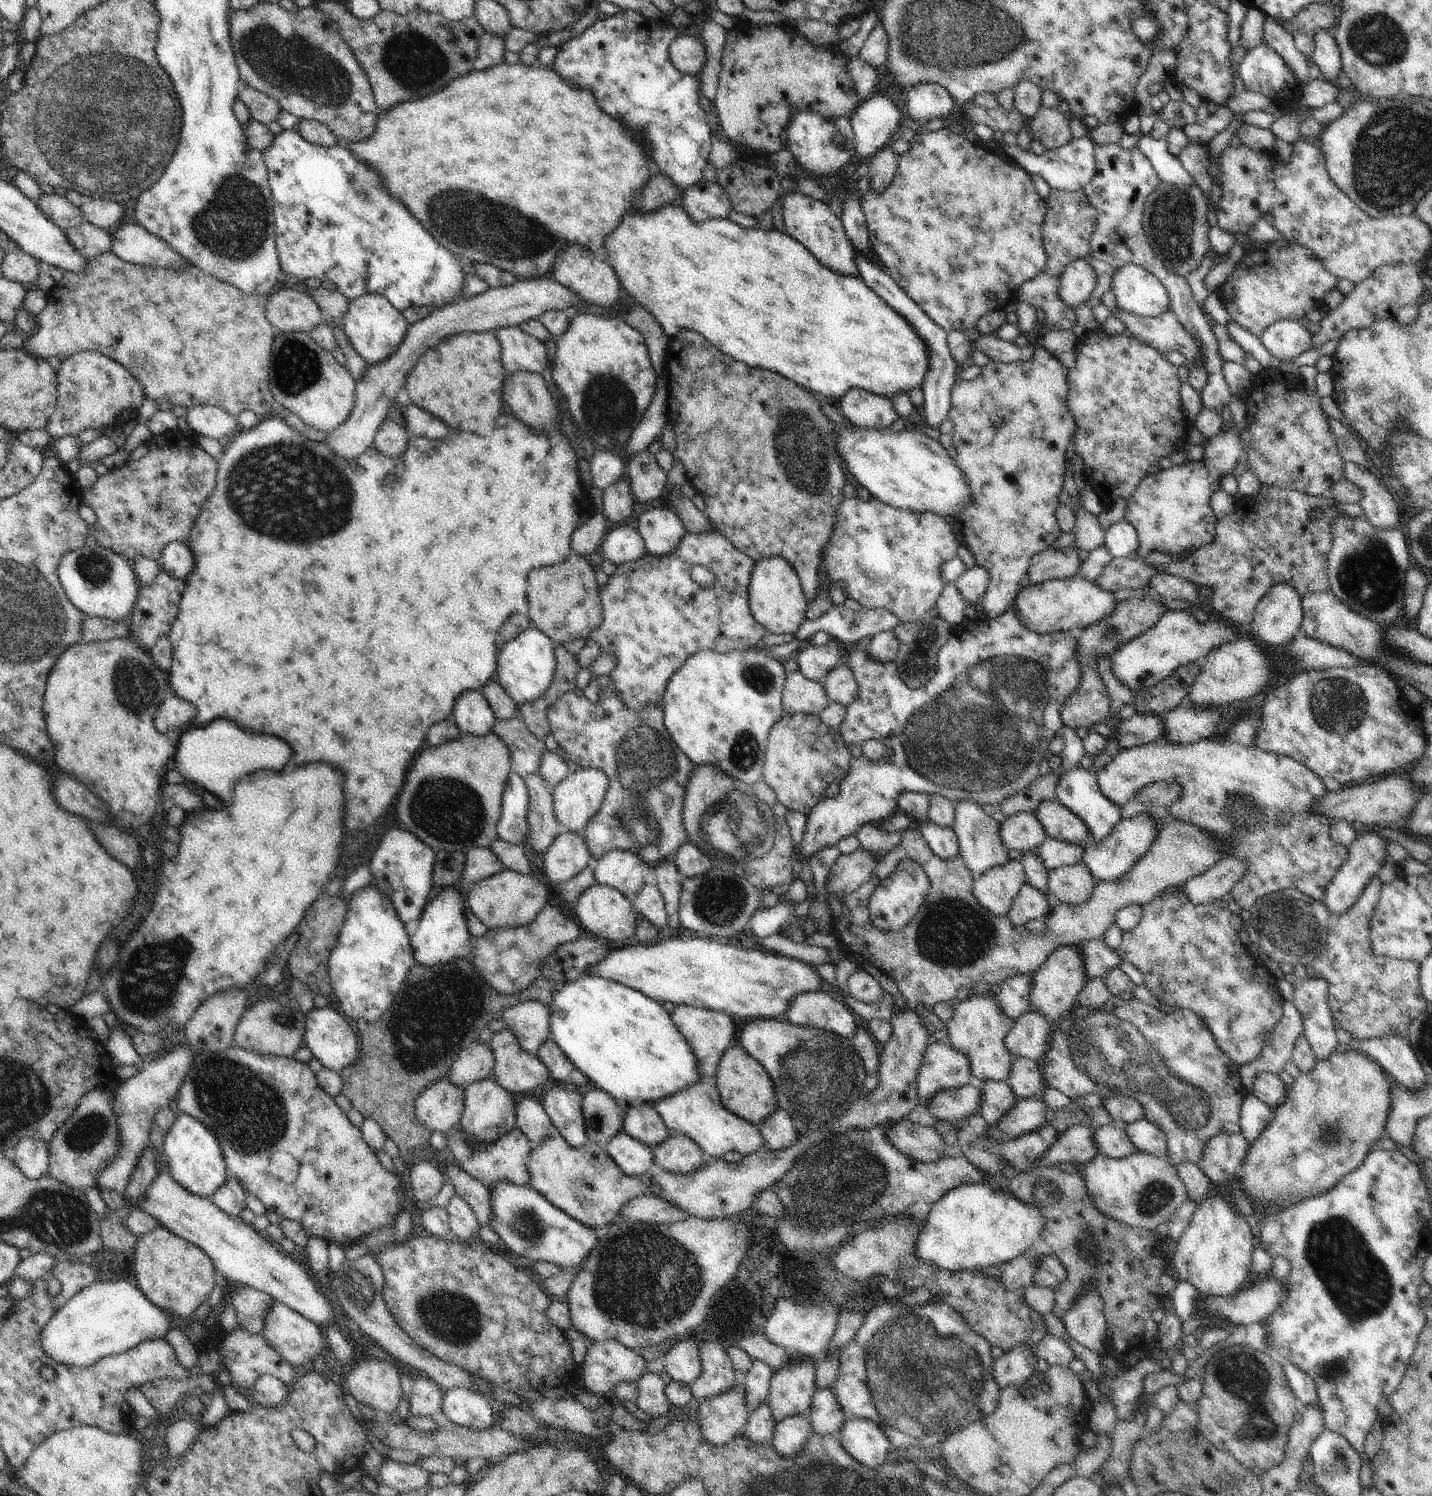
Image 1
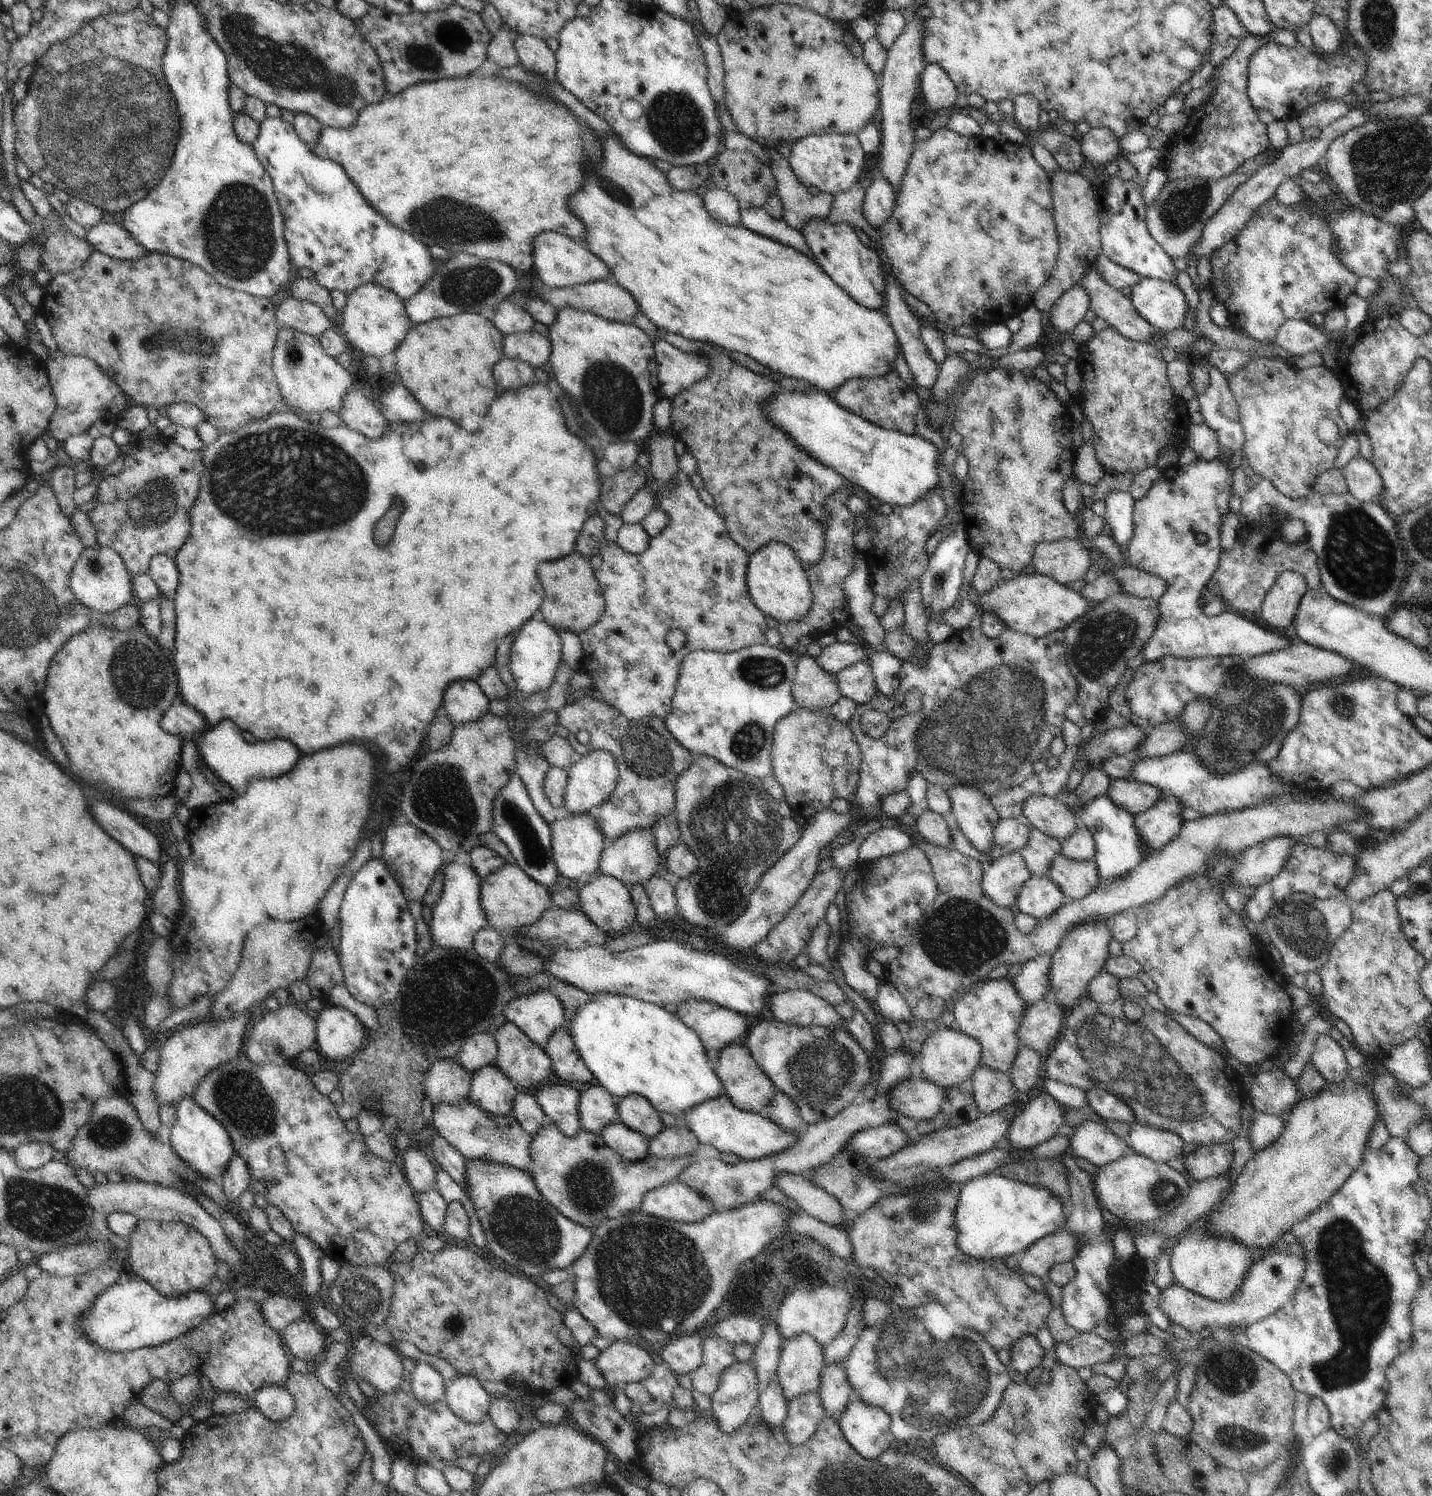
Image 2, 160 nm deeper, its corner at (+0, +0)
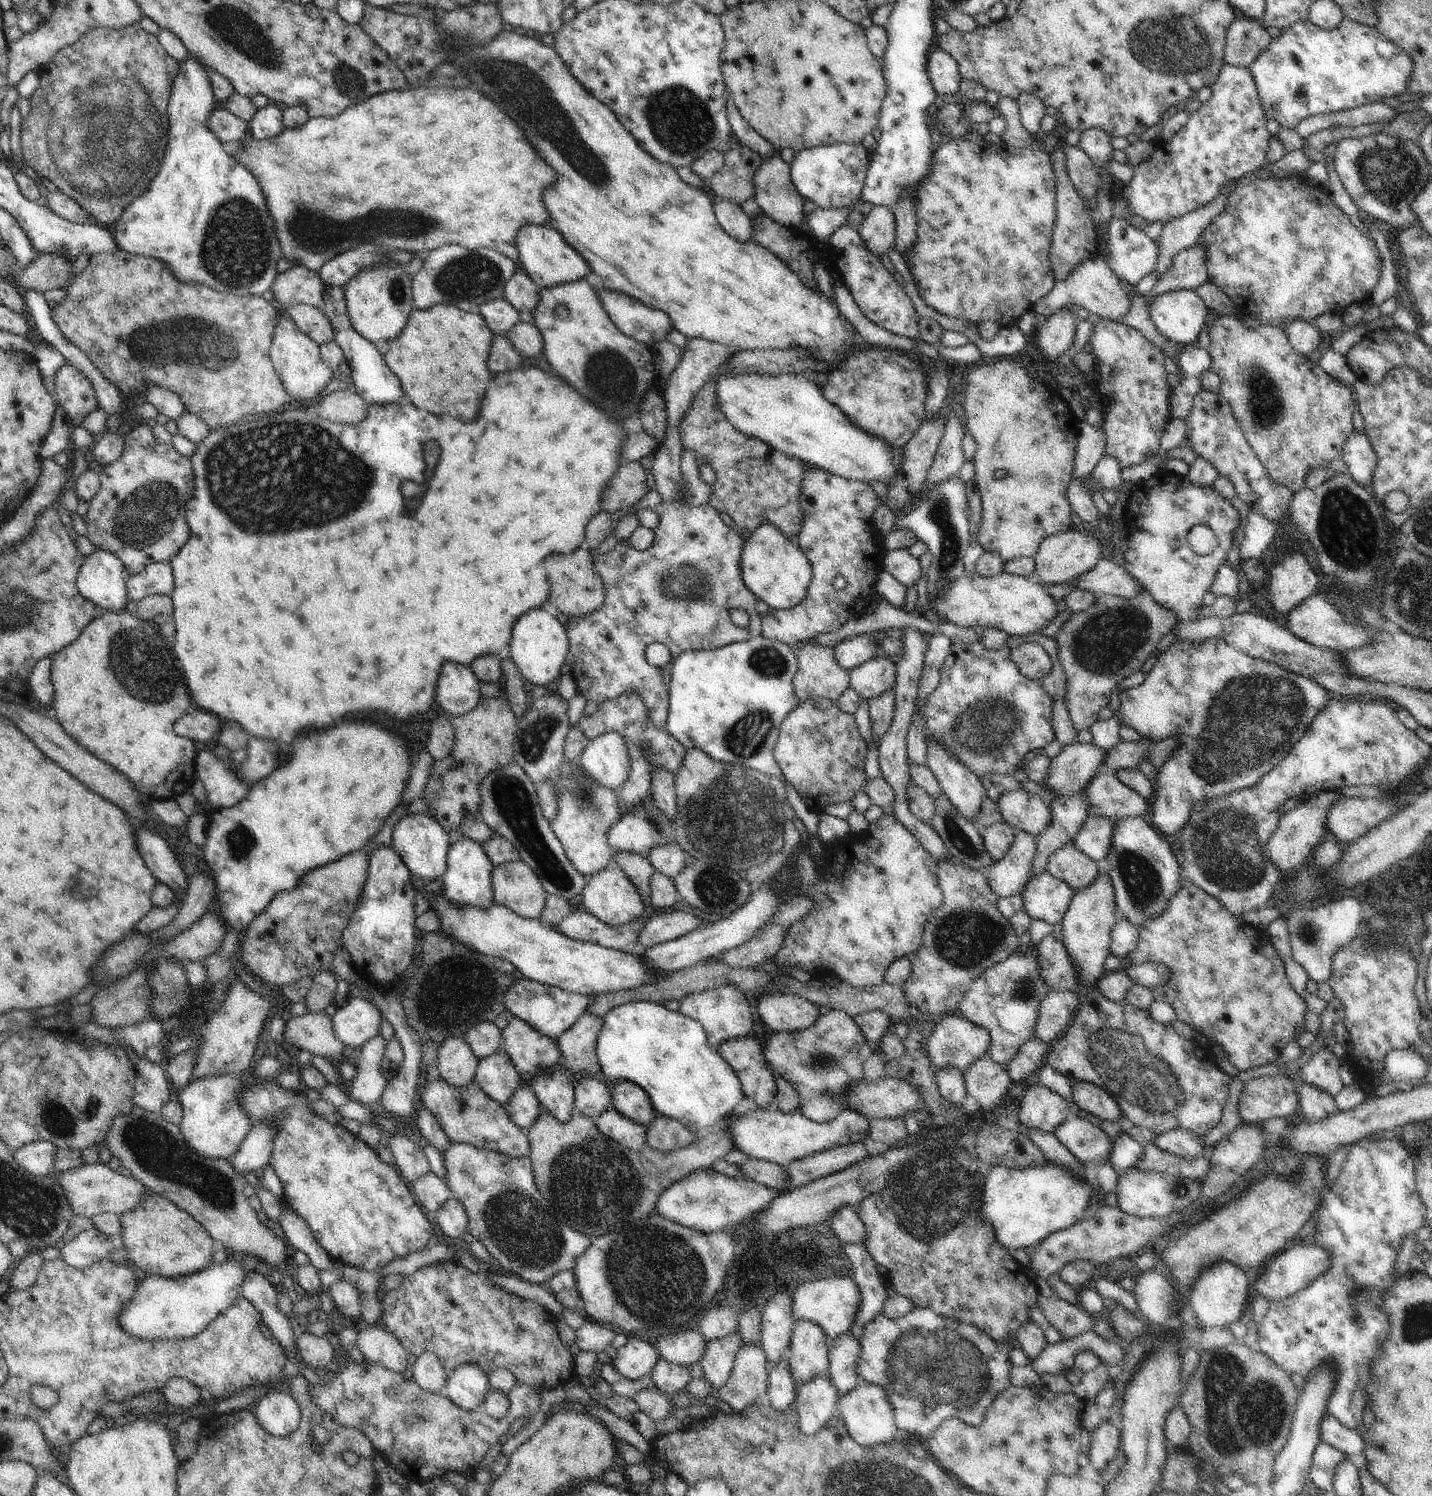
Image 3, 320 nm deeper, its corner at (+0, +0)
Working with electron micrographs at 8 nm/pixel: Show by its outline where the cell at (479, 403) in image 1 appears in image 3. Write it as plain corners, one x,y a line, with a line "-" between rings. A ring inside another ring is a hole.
442,303
426,310
414,308
402,332
388,341
388,352
383,354
388,368
400,379
405,400
432,414
450,414
462,422
470,422
482,404
484,392
490,384
488,350
493,343
493,332
480,313
469,313
452,303

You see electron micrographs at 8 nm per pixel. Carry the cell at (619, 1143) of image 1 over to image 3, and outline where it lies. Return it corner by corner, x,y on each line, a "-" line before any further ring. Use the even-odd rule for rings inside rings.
614,1108
605,1110
593,1121
604,1135
624,1148
642,1150
647,1141
648,1127
634,1122

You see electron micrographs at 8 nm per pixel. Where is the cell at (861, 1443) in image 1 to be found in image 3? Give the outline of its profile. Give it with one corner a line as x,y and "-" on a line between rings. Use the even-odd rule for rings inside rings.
859,1382
850,1392
839,1397
840,1416
850,1436
862,1446
872,1447
877,1444
889,1443
898,1428
894,1405
887,1392
874,1383

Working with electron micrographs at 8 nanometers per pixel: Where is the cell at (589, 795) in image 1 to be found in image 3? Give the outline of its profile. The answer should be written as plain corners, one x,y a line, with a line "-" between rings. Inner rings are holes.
616,731
604,733
590,741
578,762
588,779
614,790
619,790
631,771
625,740

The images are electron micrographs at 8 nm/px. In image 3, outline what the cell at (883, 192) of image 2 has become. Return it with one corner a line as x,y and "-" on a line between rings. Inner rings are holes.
874,207
870,214
864,216
859,228
859,235
866,250
880,260
885,259
895,246
897,224
895,214
886,207

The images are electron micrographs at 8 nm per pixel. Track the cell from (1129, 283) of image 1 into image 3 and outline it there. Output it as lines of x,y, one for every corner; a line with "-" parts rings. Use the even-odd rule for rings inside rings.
1180,289
1156,297
1149,312
1156,330
1166,336
1168,342
1186,348
1196,344
1209,308
1196,291

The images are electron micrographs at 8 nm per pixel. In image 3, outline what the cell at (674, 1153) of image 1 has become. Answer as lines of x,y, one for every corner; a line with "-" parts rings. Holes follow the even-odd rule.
657,1114
648,1126
649,1145
659,1151
675,1151
692,1144
696,1139
696,1134
674,1117

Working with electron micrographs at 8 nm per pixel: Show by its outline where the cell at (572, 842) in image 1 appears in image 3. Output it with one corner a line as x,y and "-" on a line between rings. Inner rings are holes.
577,759
567,762
572,772
568,778
557,776
553,784
557,795
557,813
551,822
551,829
565,850
568,860
585,877
595,875
613,864
611,844
608,842
609,830
623,817
625,812
619,805
618,790
603,787
588,779
581,771

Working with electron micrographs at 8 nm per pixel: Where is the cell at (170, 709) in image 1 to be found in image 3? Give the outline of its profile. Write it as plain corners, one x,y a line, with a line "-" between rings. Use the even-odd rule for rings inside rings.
191,704
180,720
173,726
173,731
180,736
195,740
196,743
208,744
220,732
218,716
200,710
196,704

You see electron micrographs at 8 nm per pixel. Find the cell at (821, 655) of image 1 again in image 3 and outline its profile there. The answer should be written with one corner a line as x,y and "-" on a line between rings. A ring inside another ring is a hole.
862,633
839,640
835,646
836,660
846,669
852,670
857,666
872,660
878,654
879,640
872,639
872,634

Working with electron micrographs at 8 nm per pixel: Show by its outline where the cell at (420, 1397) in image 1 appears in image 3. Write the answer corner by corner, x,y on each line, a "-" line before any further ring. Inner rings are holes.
430,1351
423,1352
409,1369
409,1378
414,1379
425,1391
444,1392
447,1377
440,1359

